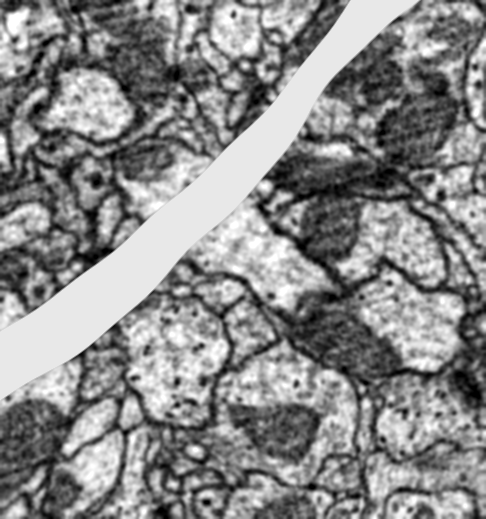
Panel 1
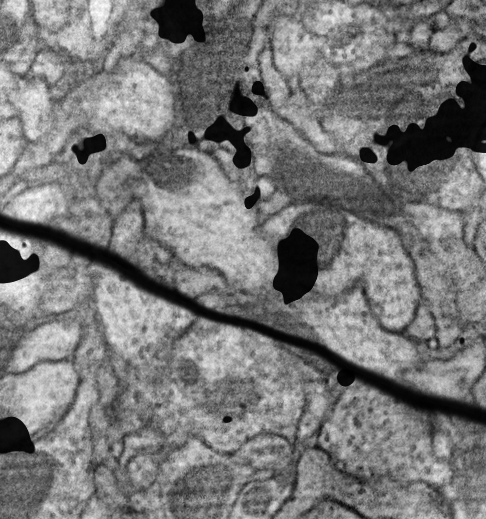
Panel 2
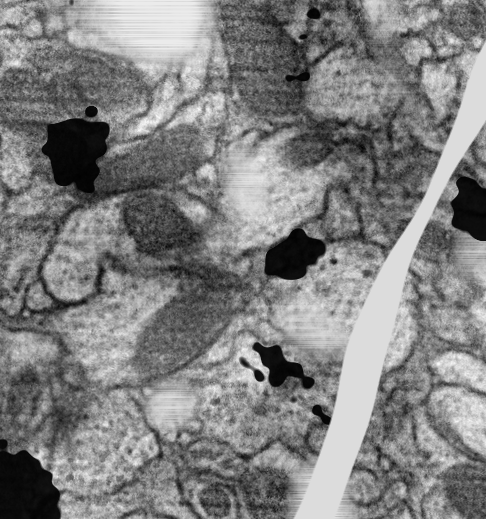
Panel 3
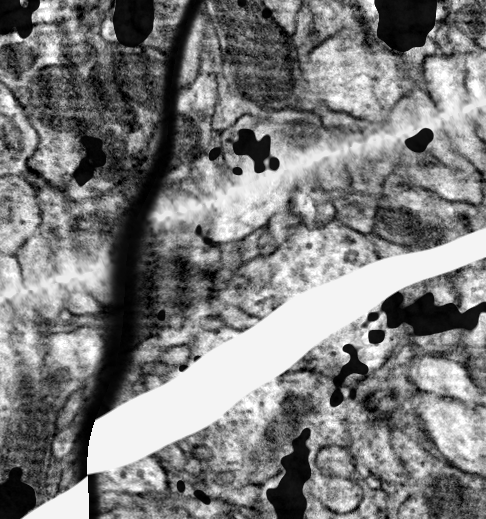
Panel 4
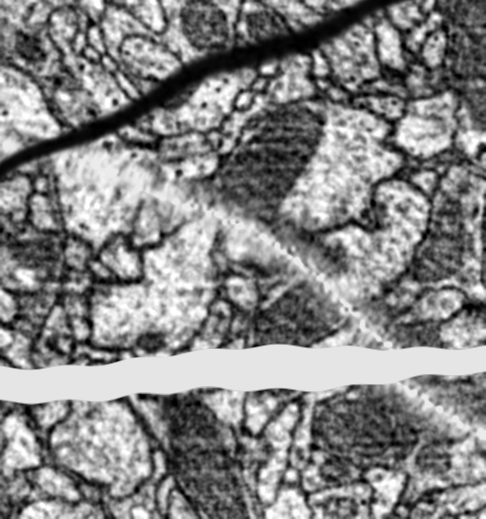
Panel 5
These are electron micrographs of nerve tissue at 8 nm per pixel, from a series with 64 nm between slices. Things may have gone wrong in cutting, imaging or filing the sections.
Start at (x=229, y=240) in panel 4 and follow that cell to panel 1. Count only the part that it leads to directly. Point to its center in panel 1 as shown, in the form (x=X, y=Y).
(x=221, y=230)

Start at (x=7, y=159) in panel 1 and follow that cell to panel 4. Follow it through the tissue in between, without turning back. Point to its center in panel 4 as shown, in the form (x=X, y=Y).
(x=444, y=75)

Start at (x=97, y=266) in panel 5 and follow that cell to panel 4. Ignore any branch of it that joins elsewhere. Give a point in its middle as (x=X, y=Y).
(x=334, y=184)

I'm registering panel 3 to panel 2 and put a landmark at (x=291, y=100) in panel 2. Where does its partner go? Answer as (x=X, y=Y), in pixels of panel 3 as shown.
(x=178, y=85)

